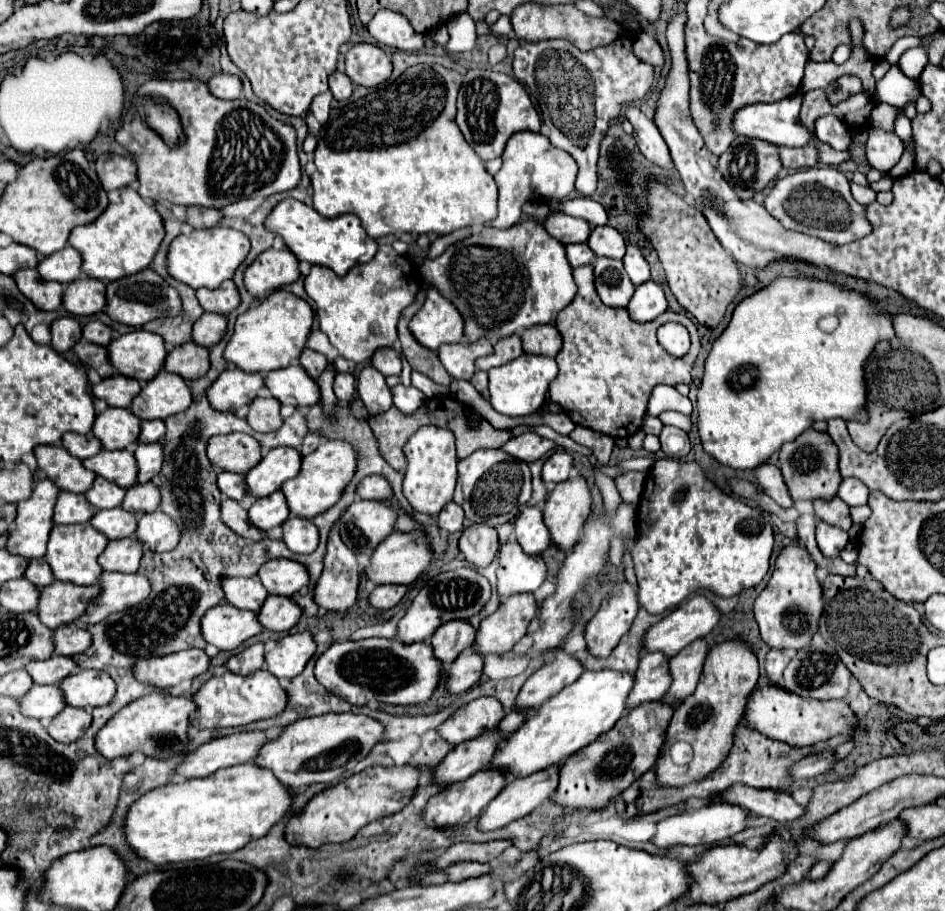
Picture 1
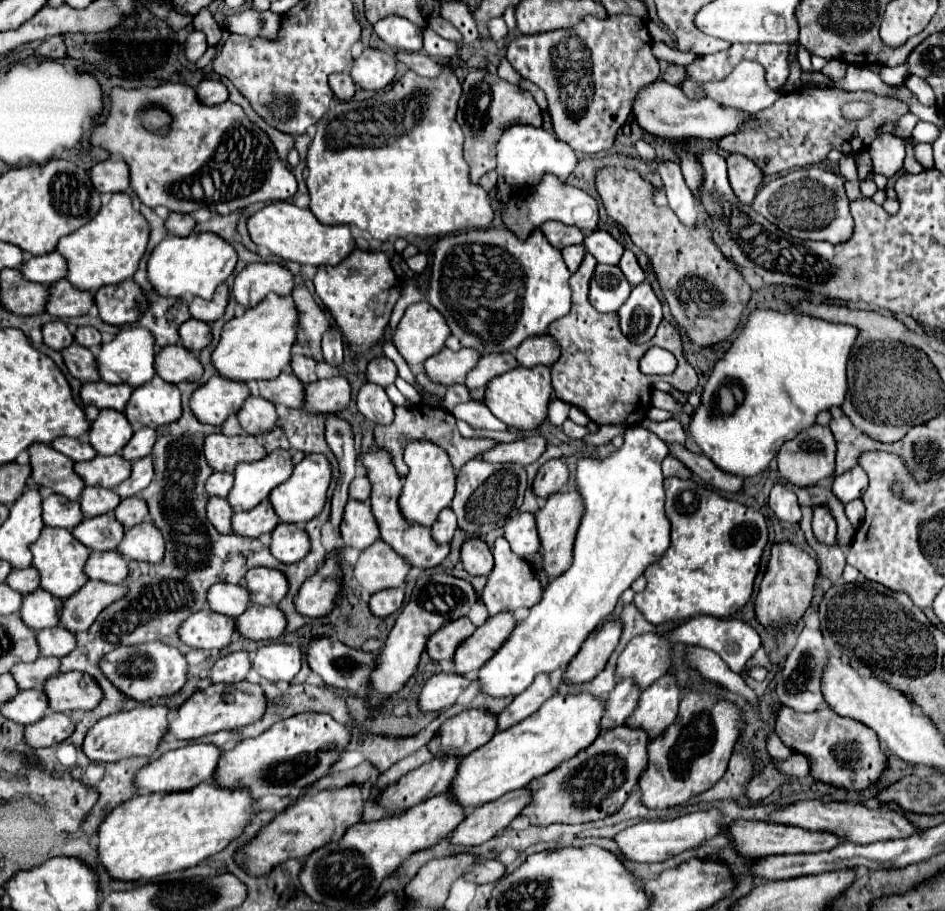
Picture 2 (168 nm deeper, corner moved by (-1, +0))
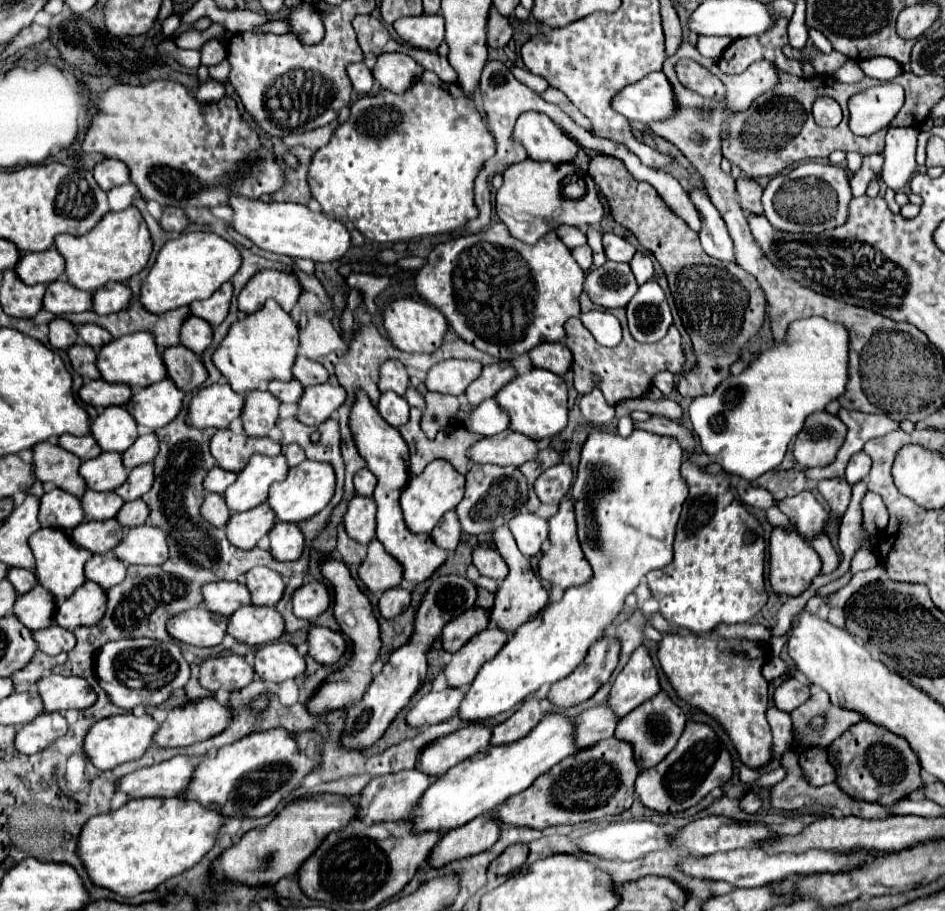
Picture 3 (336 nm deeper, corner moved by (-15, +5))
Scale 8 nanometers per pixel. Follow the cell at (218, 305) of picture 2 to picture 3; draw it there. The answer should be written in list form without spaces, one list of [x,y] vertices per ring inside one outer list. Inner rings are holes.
[[[224,283],[212,297],[202,299],[202,301],[192,301],[190,309],[192,315],[196,313],[196,317],[206,319],[210,325],[220,325],[230,309],[230,299],[232,299],[232,283]]]

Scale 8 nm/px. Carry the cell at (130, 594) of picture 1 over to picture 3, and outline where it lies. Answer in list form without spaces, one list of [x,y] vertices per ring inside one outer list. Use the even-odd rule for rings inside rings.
[[[86,581],[74,591],[72,597],[62,603],[62,607],[58,605],[54,621],[68,631],[84,625],[96,625],[96,621],[100,621],[100,617],[104,615],[104,605],[106,589],[100,589],[100,585],[96,585],[94,581]]]

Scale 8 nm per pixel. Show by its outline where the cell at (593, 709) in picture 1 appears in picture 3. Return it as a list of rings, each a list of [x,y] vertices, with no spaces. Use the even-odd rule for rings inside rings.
[[[550,711],[542,717],[542,721],[532,729],[532,733],[528,733],[528,737],[522,737],[520,741],[514,741],[512,745],[492,745],[482,753],[476,753],[468,759],[464,759],[460,765],[452,767],[448,773],[444,773],[420,799],[420,807],[418,811],[414,811],[410,815],[410,819],[414,821],[416,831],[428,831],[428,829],[440,829],[440,831],[450,831],[456,829],[472,819],[476,819],[478,815],[502,805],[504,801],[508,801],[510,797],[514,797],[516,793],[522,793],[524,789],[528,789],[540,775],[544,775],[546,771],[550,771],[554,765],[558,765],[562,759],[574,755],[576,749],[576,723],[574,719],[570,719],[564,713],[558,711]]]

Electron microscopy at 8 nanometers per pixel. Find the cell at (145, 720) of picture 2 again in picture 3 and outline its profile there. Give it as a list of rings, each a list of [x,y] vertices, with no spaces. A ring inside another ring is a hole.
[[[122,713],[122,715],[100,719],[92,725],[92,729],[86,735],[86,741],[84,741],[86,755],[100,771],[114,769],[126,761],[136,761],[146,753],[146,749],[150,749],[154,745],[152,737],[158,727],[160,727],[160,723],[152,715],[138,717],[134,713]]]

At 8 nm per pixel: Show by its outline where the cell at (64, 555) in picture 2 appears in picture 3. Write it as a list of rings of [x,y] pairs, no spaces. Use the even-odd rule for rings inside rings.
[[[40,529],[30,537],[30,547],[32,553],[36,557],[36,577],[40,581],[42,587],[46,587],[56,603],[62,603],[64,599],[68,599],[80,585],[84,585],[86,577],[84,577],[84,563],[92,557],[92,553],[88,553],[88,549],[80,549],[62,529]]]

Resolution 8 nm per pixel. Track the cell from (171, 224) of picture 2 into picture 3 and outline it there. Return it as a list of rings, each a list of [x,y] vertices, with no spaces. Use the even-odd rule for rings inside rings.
[[[164,207],[160,225],[162,225],[164,231],[182,233],[190,225],[190,221],[188,221],[188,215],[182,209],[178,209],[178,207]]]

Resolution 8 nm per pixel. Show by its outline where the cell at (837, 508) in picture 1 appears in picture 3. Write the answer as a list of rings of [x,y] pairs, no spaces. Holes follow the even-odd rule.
[[[800,469],[764,473],[764,477],[760,477],[760,479],[754,481],[754,485],[768,489],[776,501],[792,497],[792,495],[804,491],[806,483],[808,483],[808,477]]]

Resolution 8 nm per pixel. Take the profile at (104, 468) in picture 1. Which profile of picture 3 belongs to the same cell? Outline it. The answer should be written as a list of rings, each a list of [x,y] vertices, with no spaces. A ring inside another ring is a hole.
[[[102,453],[96,459],[84,461],[80,475],[86,479],[88,489],[96,491],[114,491],[128,479],[120,453]]]

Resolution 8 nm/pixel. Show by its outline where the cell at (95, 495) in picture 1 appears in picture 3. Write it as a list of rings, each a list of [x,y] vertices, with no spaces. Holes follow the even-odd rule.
[[[88,489],[82,497],[82,507],[86,513],[88,521],[104,521],[104,519],[112,519],[116,517],[116,513],[120,511],[120,507],[124,505],[122,497],[118,497],[114,491],[108,493],[94,493],[92,489]]]

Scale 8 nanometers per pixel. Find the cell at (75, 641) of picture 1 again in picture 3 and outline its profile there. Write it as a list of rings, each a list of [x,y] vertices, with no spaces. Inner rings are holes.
[[[50,625],[46,629],[40,629],[34,633],[34,639],[38,643],[38,649],[48,655],[58,655],[60,651],[72,651],[76,645],[76,637],[72,631],[62,629],[60,625]]]

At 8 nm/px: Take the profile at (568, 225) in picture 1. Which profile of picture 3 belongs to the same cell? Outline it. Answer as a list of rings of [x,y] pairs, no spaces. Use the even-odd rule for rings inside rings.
[[[560,225],[560,229],[556,229],[558,237],[564,241],[564,245],[568,249],[574,249],[574,247],[580,247],[580,245],[586,245],[586,233],[582,233],[578,227],[574,225]]]

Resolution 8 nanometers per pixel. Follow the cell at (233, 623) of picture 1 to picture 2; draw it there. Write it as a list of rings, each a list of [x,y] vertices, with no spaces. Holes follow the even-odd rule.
[[[200,610],[182,622],[178,628],[180,640],[190,648],[212,650],[226,648],[230,638],[236,634],[236,618],[226,618],[210,610]]]

